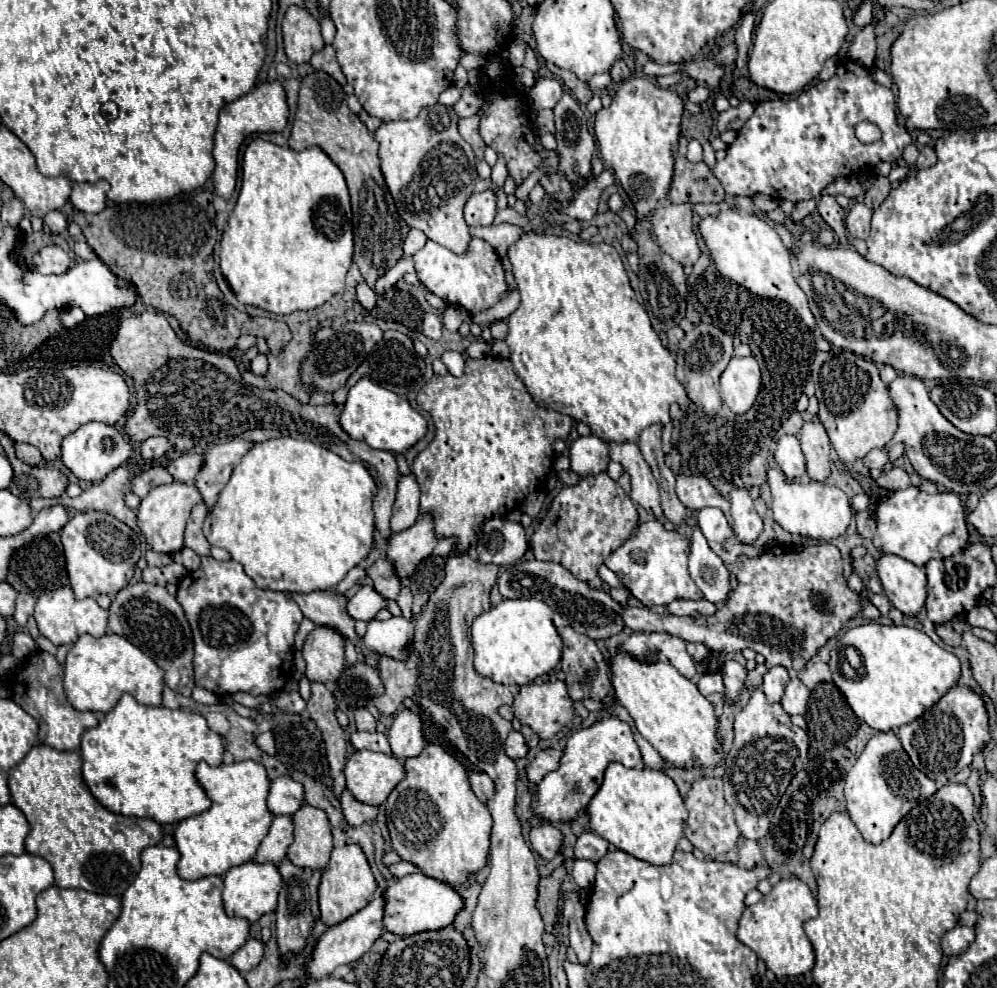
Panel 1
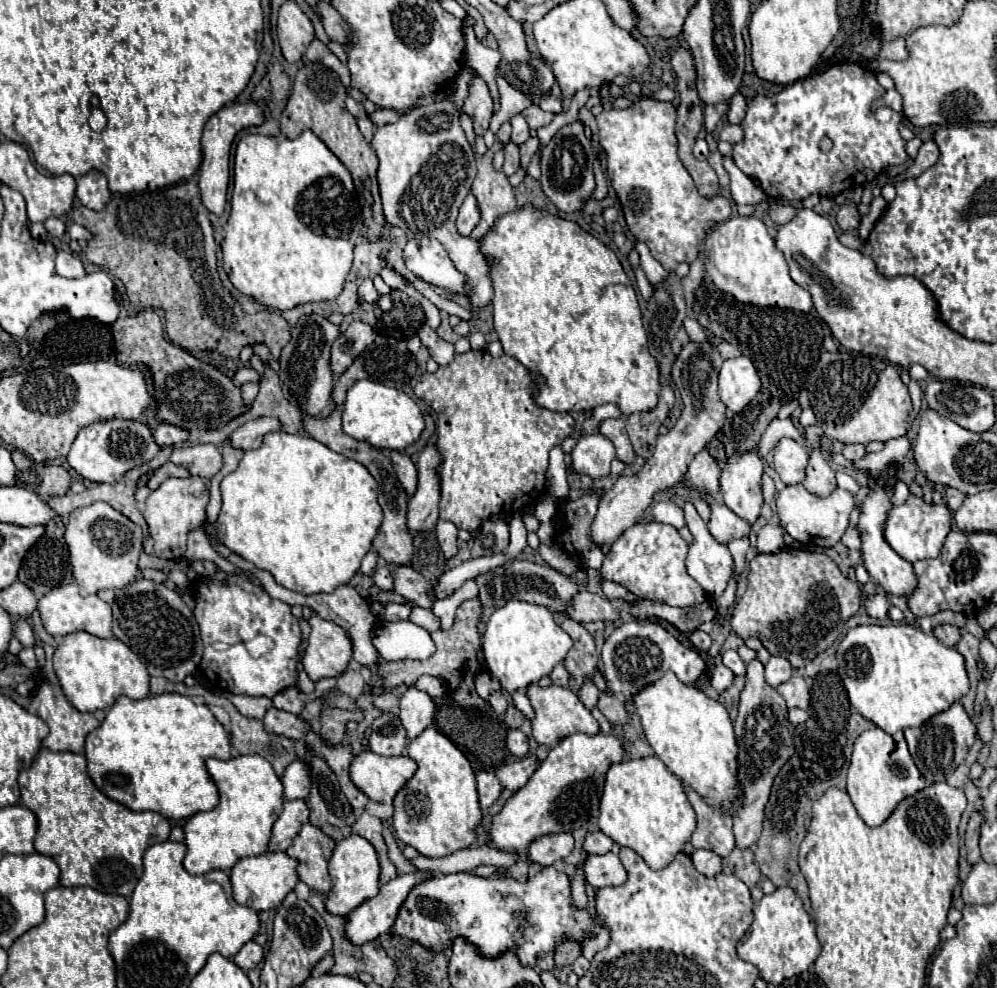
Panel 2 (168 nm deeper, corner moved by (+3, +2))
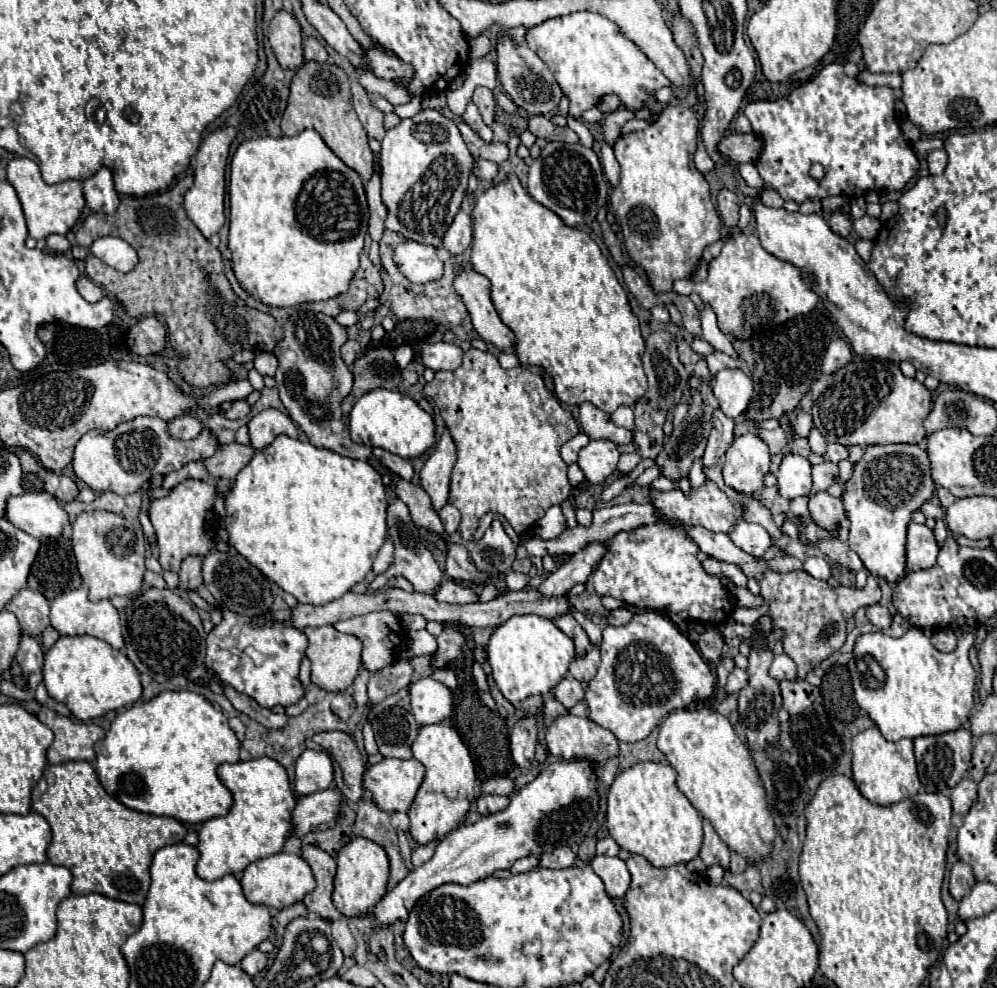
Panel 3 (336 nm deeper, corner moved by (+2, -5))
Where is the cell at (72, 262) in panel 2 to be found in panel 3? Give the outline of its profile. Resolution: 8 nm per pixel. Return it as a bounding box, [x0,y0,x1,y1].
[76,276,104,302]

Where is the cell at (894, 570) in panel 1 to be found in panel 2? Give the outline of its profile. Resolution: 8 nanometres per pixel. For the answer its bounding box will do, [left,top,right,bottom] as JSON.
[859,481,917,597]

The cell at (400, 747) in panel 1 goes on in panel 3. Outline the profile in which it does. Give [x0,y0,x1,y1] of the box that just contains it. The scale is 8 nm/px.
[410,676,452,726]

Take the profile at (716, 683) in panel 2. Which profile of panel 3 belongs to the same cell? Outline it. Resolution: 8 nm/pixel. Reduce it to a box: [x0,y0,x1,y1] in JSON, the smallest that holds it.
[726,668,748,694]

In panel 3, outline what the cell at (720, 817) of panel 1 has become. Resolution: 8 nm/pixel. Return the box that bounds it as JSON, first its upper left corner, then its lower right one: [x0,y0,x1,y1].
[700,820,730,868]

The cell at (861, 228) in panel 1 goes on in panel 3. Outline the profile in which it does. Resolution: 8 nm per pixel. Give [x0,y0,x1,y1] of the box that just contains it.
[828,212,852,238]

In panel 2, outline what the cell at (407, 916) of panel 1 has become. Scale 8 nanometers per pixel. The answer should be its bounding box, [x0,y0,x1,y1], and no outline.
[393,867,591,965]

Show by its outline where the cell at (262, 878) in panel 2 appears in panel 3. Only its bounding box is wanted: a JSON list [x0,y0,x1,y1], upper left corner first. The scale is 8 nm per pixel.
[240,852,316,910]

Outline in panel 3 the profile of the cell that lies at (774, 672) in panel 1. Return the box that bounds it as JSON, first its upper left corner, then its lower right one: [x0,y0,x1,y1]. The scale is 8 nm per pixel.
[770,654,796,680]

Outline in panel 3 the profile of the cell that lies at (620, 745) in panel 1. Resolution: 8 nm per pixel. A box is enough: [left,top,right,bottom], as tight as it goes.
[374,760,598,926]

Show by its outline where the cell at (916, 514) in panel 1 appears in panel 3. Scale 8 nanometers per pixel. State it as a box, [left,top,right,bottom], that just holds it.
[908,522,938,570]

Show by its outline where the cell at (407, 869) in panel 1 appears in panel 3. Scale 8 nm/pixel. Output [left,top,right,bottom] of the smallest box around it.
[510,856,540,874]

